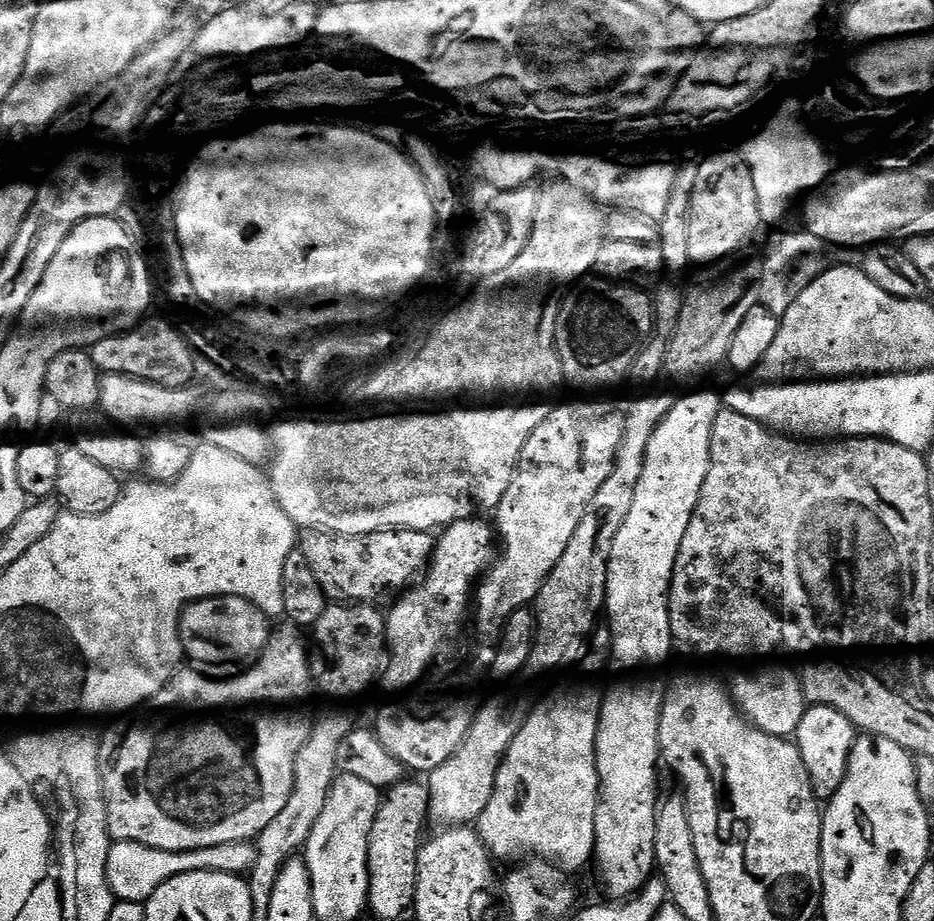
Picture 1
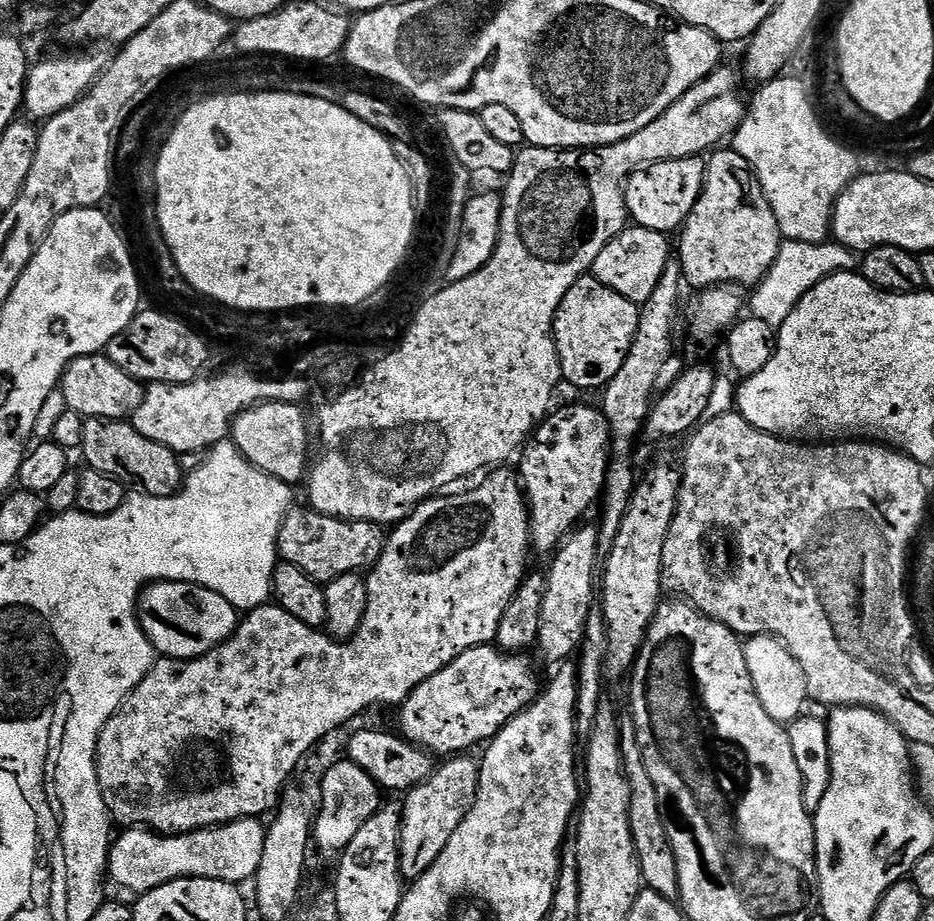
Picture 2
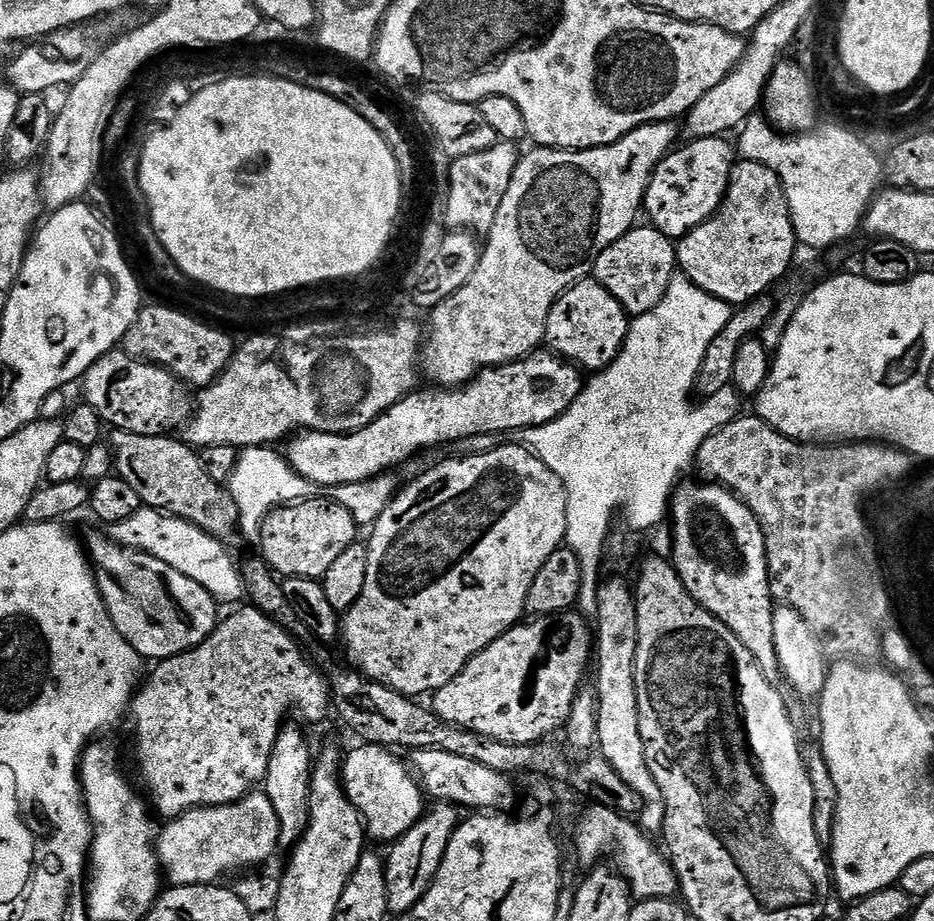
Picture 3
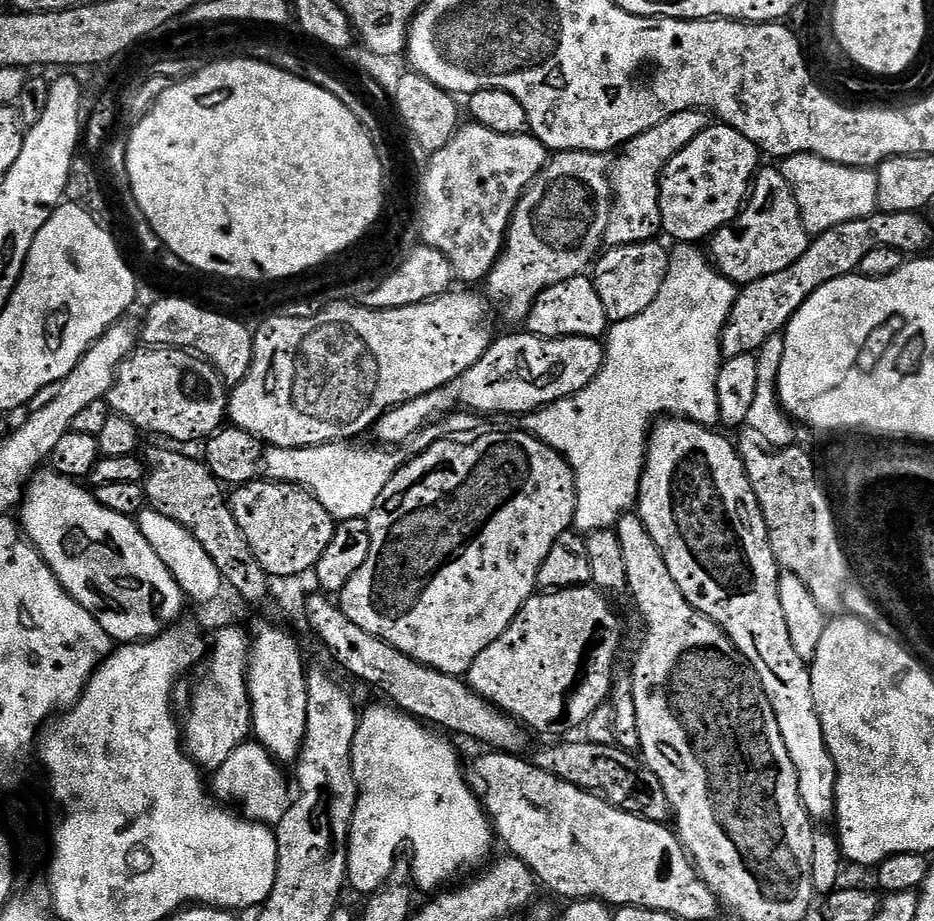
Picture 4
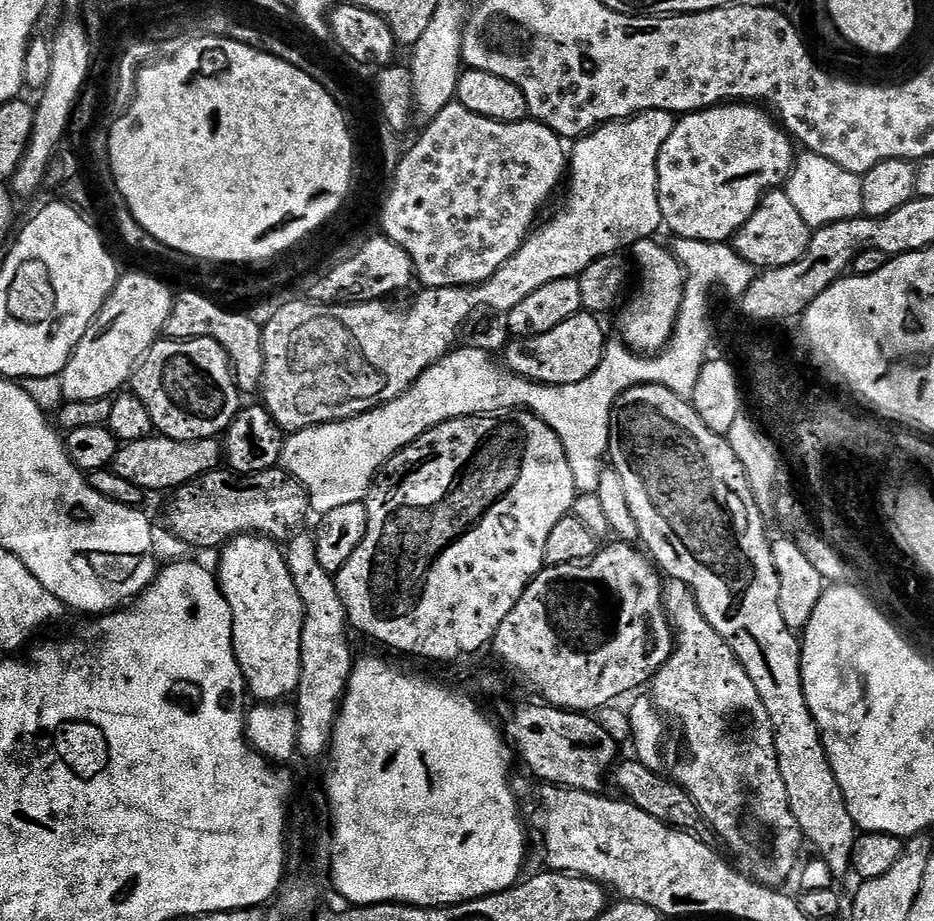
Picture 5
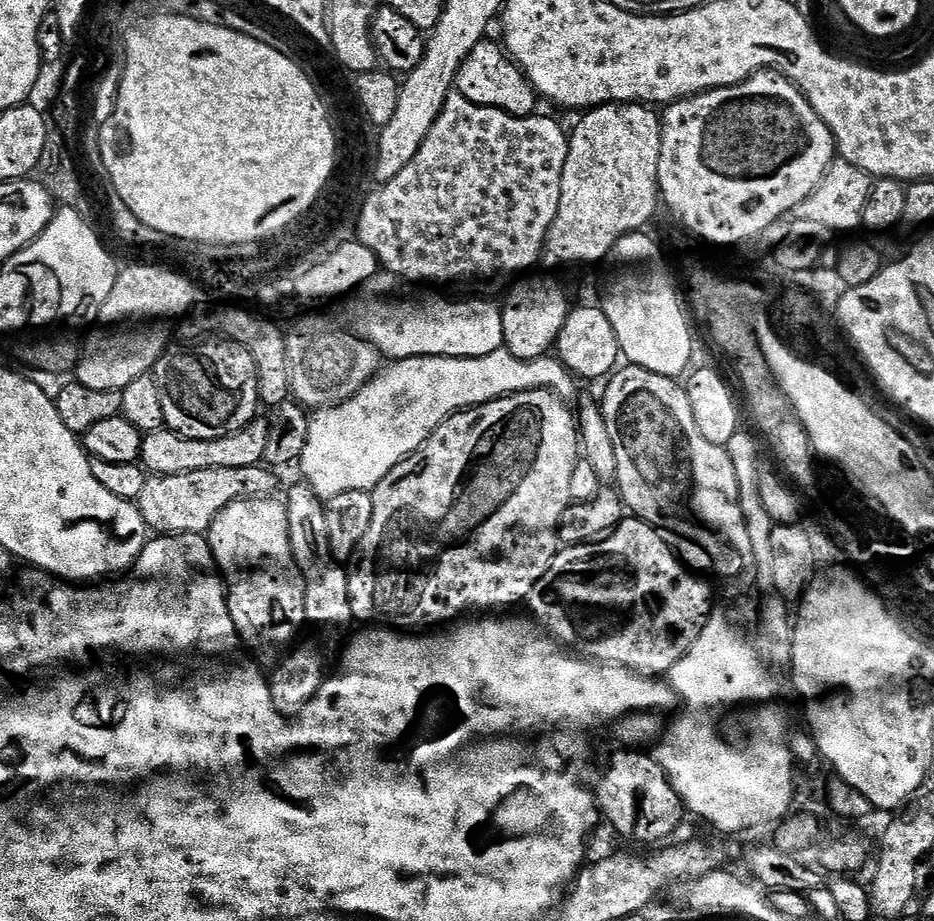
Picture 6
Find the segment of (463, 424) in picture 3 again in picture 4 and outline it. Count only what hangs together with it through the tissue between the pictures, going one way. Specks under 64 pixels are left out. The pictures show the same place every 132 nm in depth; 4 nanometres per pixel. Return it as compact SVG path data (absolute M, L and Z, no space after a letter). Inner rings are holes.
M525 331L524 336L504 336L493 339L491 346L454 382L438 390L430 390L430 394L422 394L405 404L392 408L385 416L380 417L374 425L374 433L381 445L404 446L408 439L419 437L420 431L427 425L439 421L445 414L451 414L461 408L473 414L492 416L495 412L509 412L513 418L519 418L528 412L536 412L547 404L570 398L581 392L600 371L604 365L605 345L599 339L591 340L585 336L559 336L553 340L548 336L535 336L534 333Z

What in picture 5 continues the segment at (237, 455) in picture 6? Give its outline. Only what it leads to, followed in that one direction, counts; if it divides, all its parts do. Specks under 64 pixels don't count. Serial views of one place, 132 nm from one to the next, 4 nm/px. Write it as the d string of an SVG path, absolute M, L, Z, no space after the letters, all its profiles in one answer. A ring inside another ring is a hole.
M155 435L141 442L123 445L116 453L112 471L119 477L129 479L136 486L142 486L146 492L152 490L173 491L217 471L222 464L222 444L215 440L174 440L166 436Z

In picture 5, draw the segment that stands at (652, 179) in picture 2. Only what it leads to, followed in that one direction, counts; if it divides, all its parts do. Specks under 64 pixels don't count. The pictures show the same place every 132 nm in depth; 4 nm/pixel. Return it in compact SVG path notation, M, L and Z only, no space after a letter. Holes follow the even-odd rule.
M729 102L723 106L706 108L702 112L681 115L676 121L676 129L666 140L666 146L662 146L662 154L658 158L658 202L662 206L666 228L673 232L673 237L682 240L701 240L715 244L731 241L736 233L744 227L748 219L756 213L756 209L760 207L760 201L769 192L779 189L792 175L792 169L798 159L798 152L792 149L792 144L794 145L793 137L763 107L753 106L748 102Z

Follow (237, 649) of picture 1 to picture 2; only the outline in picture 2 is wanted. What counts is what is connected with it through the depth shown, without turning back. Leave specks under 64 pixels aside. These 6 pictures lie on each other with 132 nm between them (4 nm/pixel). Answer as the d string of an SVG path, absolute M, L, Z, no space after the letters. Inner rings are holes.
M162 580L143 589L138 615L148 641L161 657L197 660L227 644L238 632L238 610L222 594L198 584Z

